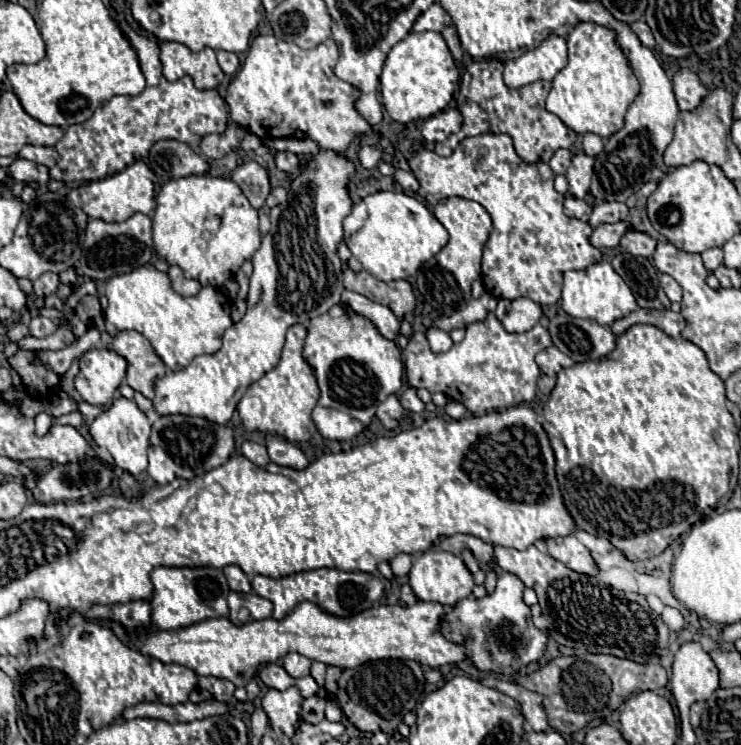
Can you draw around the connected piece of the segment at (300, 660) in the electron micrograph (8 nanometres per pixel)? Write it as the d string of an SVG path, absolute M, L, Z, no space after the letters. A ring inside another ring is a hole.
M287 653L283 657L283 667L285 671L293 677L293 679L299 679L299 677L305 677L309 675L309 667L311 667L311 659L299 655L299 653Z

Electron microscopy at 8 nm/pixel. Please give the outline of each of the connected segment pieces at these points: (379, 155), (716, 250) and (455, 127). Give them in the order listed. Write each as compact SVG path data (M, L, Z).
M363 147L361 151L357 151L357 159L355 159L355 161L357 161L363 169L373 169L380 159L386 163L392 163L394 156L375 149L375 147Z
M713 247L713 249L705 251L701 257L703 257L703 263L705 263L707 271L713 271L715 267L719 267L723 263L723 249L721 247Z
M447 109L447 111L423 121L421 133L423 133L427 143L437 143L437 141L447 139L451 133L459 131L459 127L461 127L459 111L457 109Z

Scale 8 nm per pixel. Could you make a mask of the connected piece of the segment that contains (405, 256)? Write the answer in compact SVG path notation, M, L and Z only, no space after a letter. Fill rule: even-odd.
M377 191L367 195L343 221L345 243L375 279L409 279L415 271L447 245L447 231L435 215L417 199L401 191Z

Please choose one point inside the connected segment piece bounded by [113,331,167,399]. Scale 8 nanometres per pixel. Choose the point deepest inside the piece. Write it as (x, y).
(145, 365)

